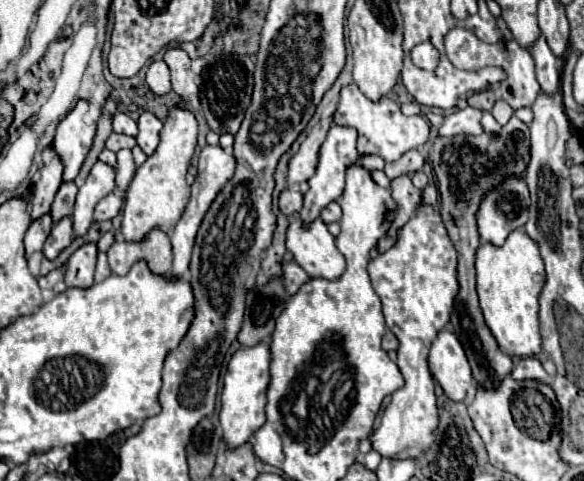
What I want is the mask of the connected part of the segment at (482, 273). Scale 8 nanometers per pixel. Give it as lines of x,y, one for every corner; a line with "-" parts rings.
516,230
504,242
504,248
482,244
476,252
476,288
486,326
498,342
498,348
510,358
536,356
542,350
538,328
538,296
544,286
546,272
536,242
522,230

